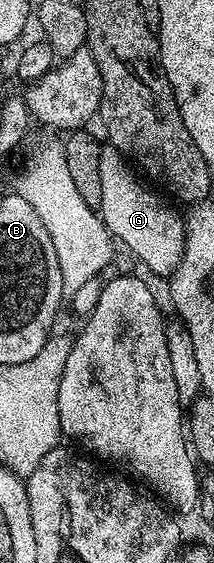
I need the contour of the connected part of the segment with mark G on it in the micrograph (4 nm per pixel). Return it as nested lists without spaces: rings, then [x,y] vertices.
[[[103,145],[100,152],[100,204],[97,207],[102,222],[110,229],[111,238],[121,245],[123,242],[152,273],[169,276],[182,259],[178,255],[178,225],[184,218],[169,206],[169,201],[161,202],[153,192],[116,147]]]

